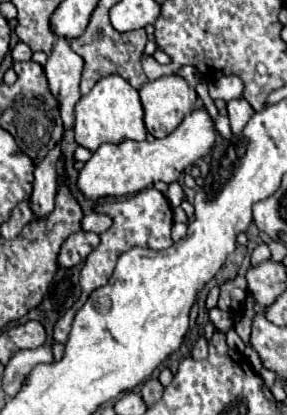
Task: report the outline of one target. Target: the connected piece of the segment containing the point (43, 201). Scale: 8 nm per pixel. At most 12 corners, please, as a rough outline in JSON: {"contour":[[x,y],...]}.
{"contour":[[55,145],[35,167],[31,207],[47,217],[55,207],[55,163],[61,147]]}

